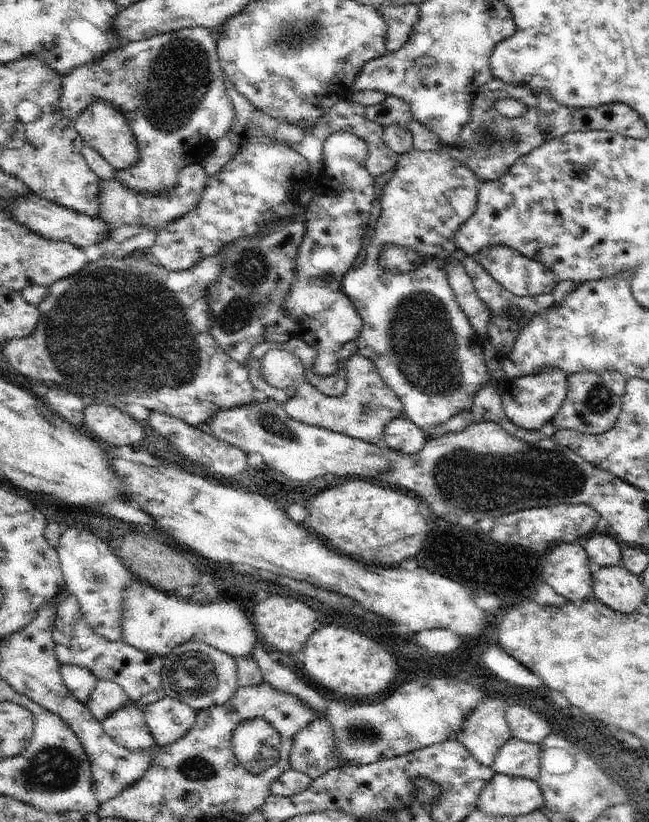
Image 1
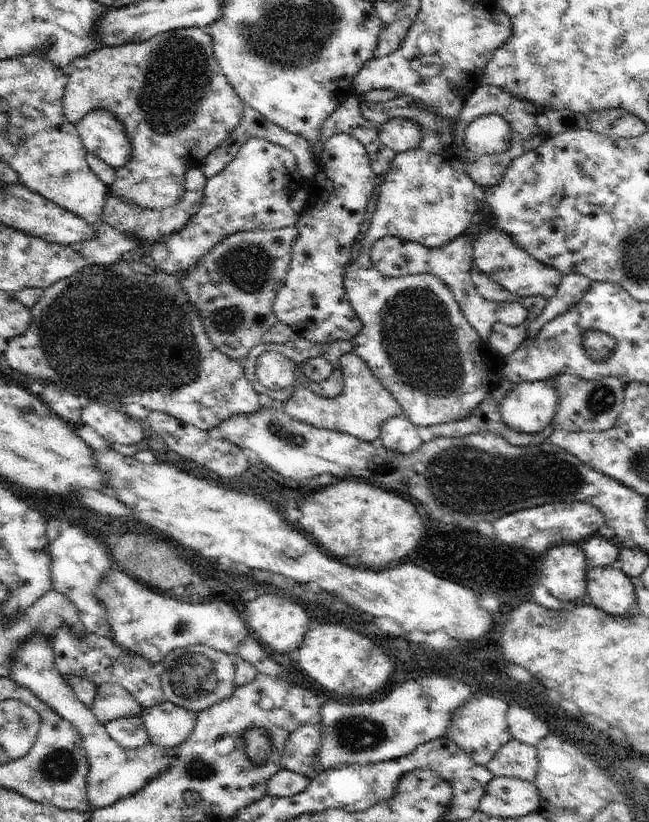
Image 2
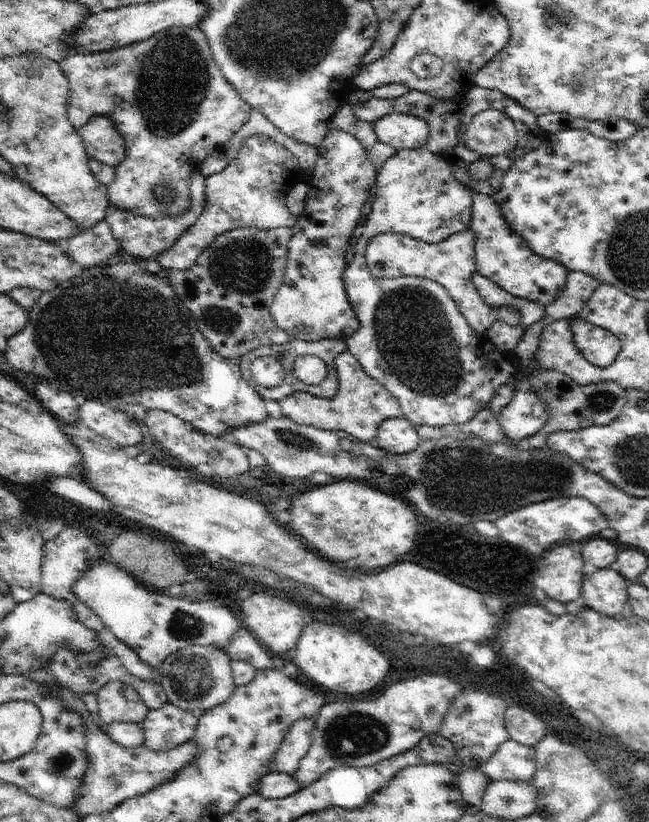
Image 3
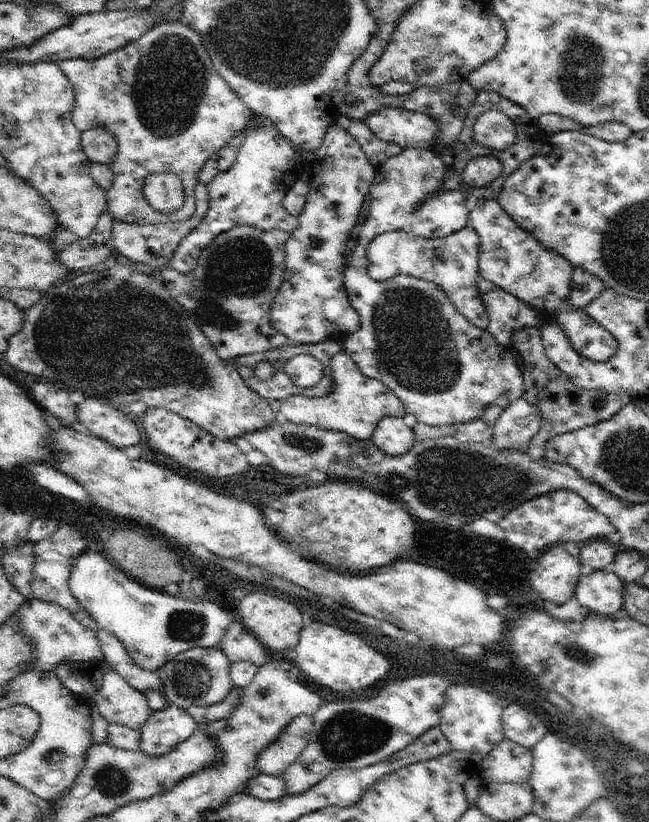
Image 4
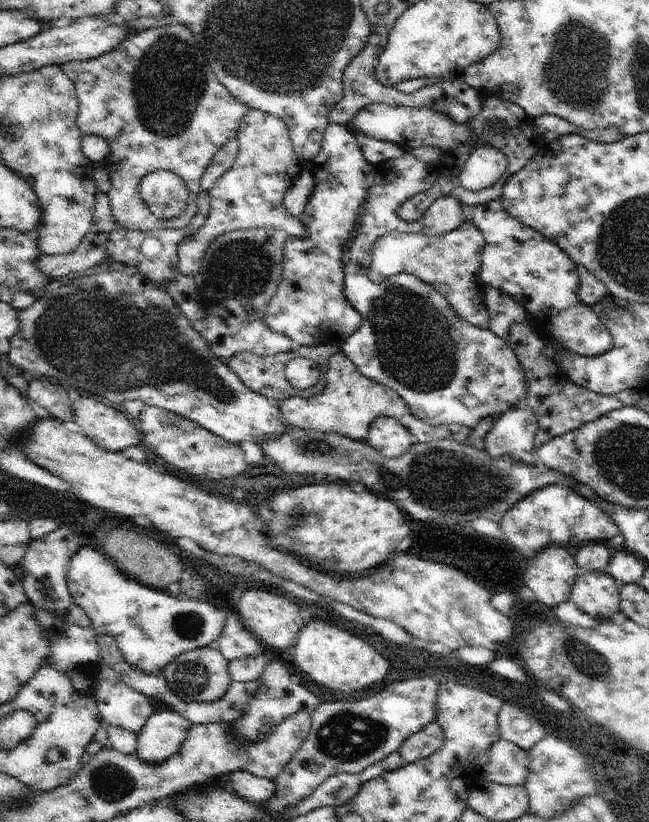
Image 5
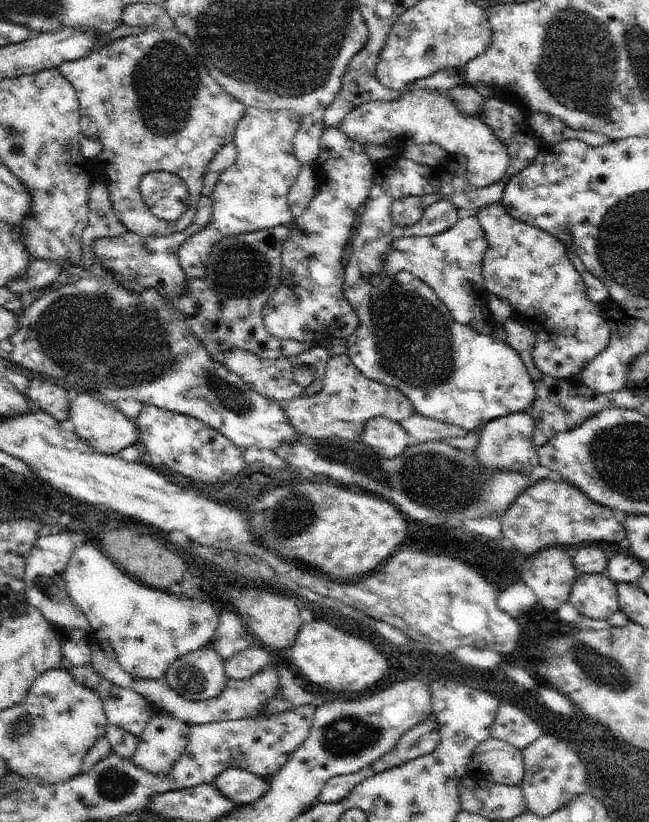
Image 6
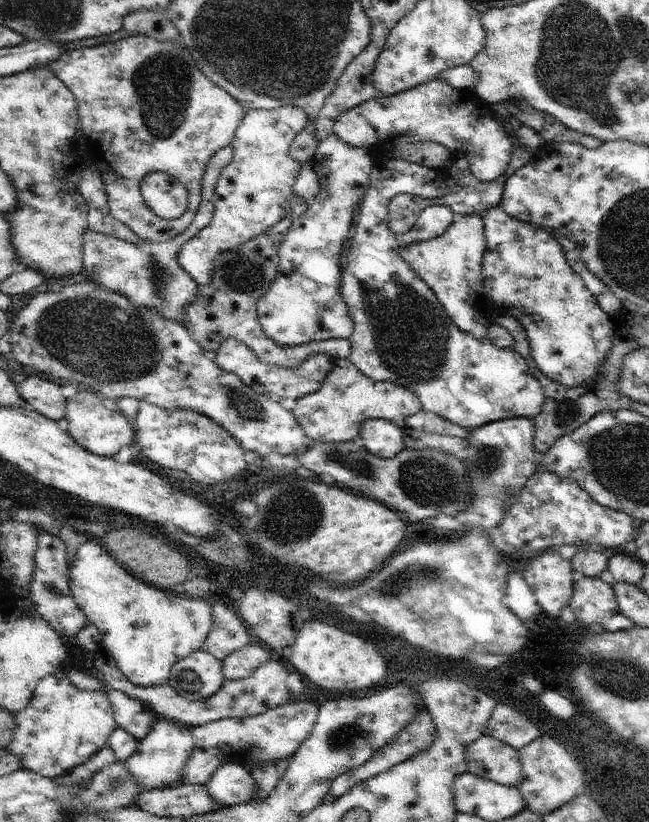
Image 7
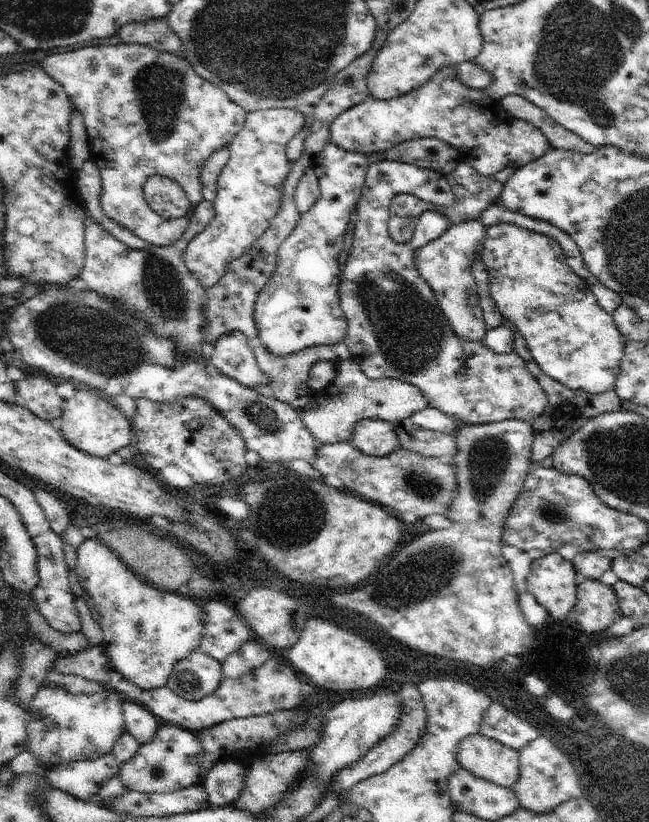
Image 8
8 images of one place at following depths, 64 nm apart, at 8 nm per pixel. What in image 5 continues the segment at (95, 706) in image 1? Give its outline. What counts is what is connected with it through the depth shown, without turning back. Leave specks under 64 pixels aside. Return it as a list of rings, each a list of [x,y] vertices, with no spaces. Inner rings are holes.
[[[99,666],[97,678],[95,696],[101,704],[99,708],[105,726],[127,728],[141,734],[157,710],[153,700],[127,686],[111,666]]]

